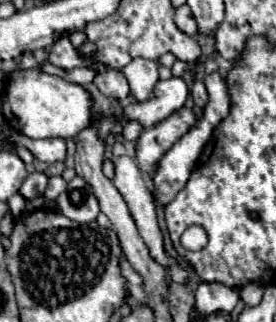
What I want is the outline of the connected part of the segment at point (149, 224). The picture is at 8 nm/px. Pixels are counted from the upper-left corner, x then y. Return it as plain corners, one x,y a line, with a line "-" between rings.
119,157
119,159
115,159
113,163
115,163
115,177
113,177
113,183
115,183
117,191
123,195
123,199
127,201
127,207
129,207
129,211
131,211
135,223
137,223
137,229
139,229
139,233
141,233
145,245
147,245
149,251
151,251
151,257
167,269
167,273
169,273
169,277
171,277
173,281
183,283
183,281
187,279
187,271
183,271
183,269
177,265
177,261
171,259
171,257
165,253
165,249
163,249
163,235
161,235
159,225
157,225
155,203
153,203
151,191
149,191
147,185
145,185
145,179
143,179
139,167
135,165
135,161
133,161
131,157

